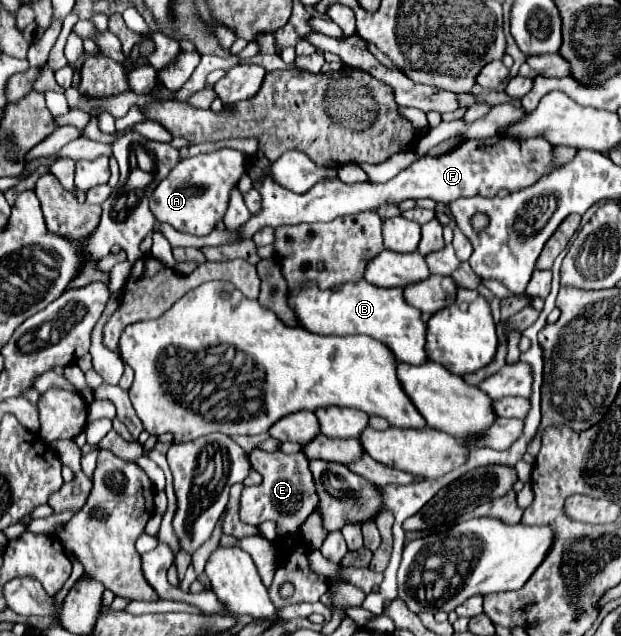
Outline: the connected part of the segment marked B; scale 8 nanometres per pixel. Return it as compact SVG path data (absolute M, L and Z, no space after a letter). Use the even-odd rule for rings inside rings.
M314 281L302 287L300 293L288 293L288 307L294 311L298 323L318 335L368 335L384 343L398 361L420 365L426 357L426 325L420 319L420 311L404 301L402 289L382 289L368 281L344 283L334 289L318 289Z

